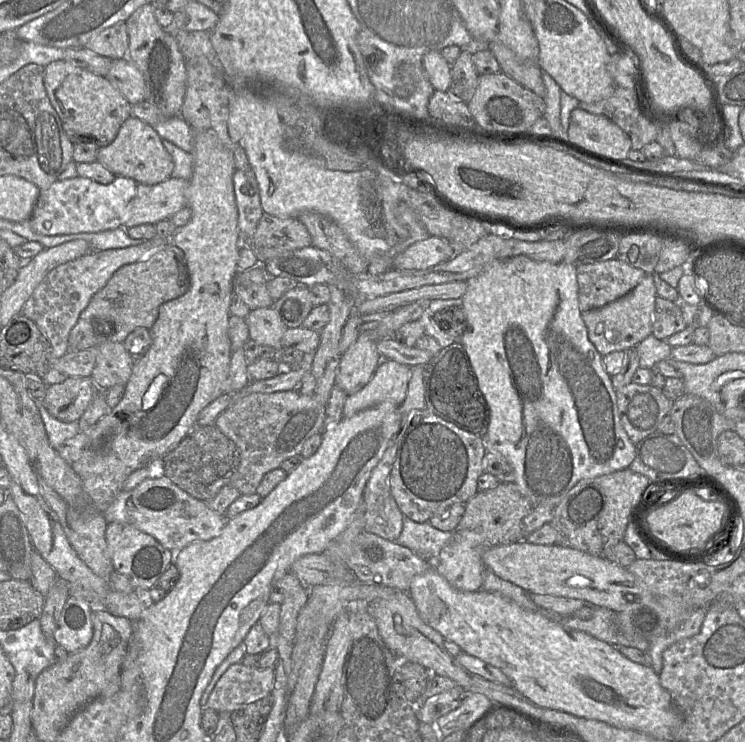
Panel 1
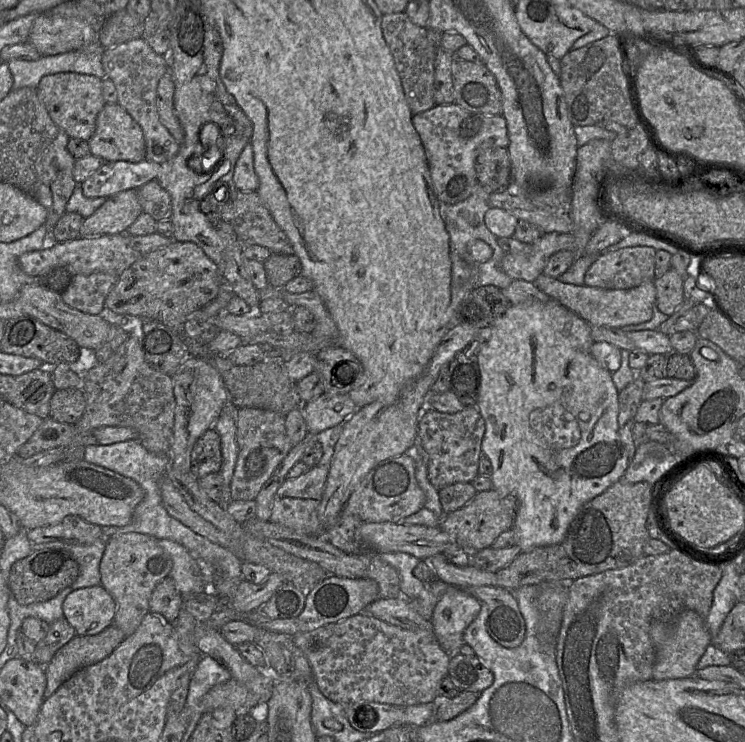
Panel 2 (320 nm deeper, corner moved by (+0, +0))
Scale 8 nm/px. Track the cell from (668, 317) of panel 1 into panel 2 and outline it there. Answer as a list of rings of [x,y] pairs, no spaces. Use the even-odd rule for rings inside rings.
[[[672,267],[661,277],[654,279],[656,306],[660,312],[671,316],[685,299],[683,277]]]

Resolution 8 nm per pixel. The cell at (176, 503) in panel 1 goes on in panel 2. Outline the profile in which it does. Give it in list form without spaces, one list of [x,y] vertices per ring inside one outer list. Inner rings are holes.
[[[16,455],[3,465],[1,480],[1,504],[18,517],[26,530],[56,525],[70,515],[101,527],[125,526],[131,522],[134,509],[144,497],[142,488],[131,478],[84,459],[30,466]]]

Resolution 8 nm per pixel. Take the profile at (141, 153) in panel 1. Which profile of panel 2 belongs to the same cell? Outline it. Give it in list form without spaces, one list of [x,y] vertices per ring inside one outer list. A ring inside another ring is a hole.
[[[106,103],[96,118],[96,128],[88,141],[90,154],[106,162],[137,163],[146,159],[141,127],[118,103]]]

